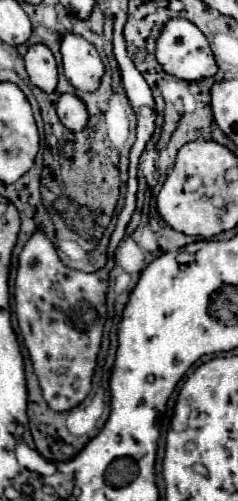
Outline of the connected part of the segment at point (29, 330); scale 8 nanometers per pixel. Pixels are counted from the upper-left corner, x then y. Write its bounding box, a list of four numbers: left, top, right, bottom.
[16,230,112,412]

